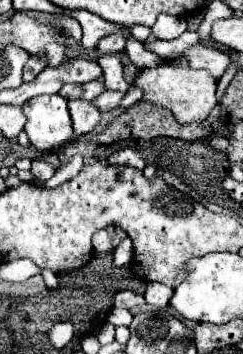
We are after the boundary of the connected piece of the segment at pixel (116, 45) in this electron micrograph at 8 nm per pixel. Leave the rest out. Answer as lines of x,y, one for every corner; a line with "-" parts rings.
111,34
111,36
105,36
99,44
97,44
97,50
101,54
113,54
113,52
123,52
125,48
125,38
119,36
119,34

